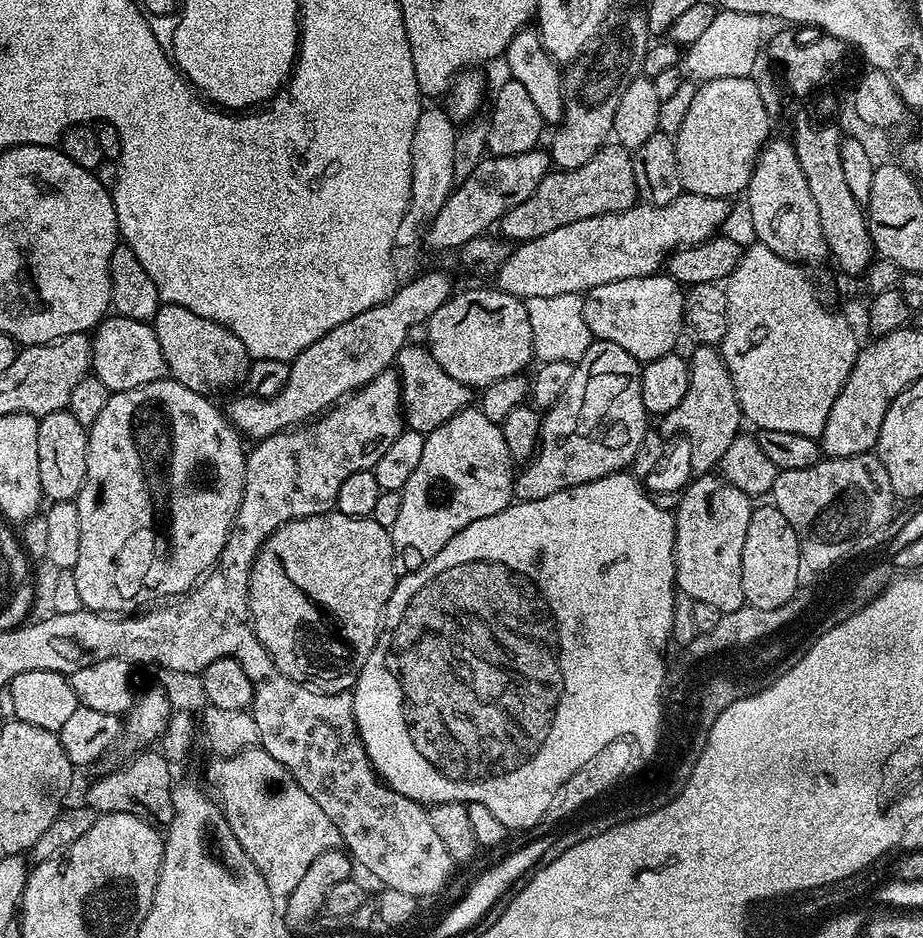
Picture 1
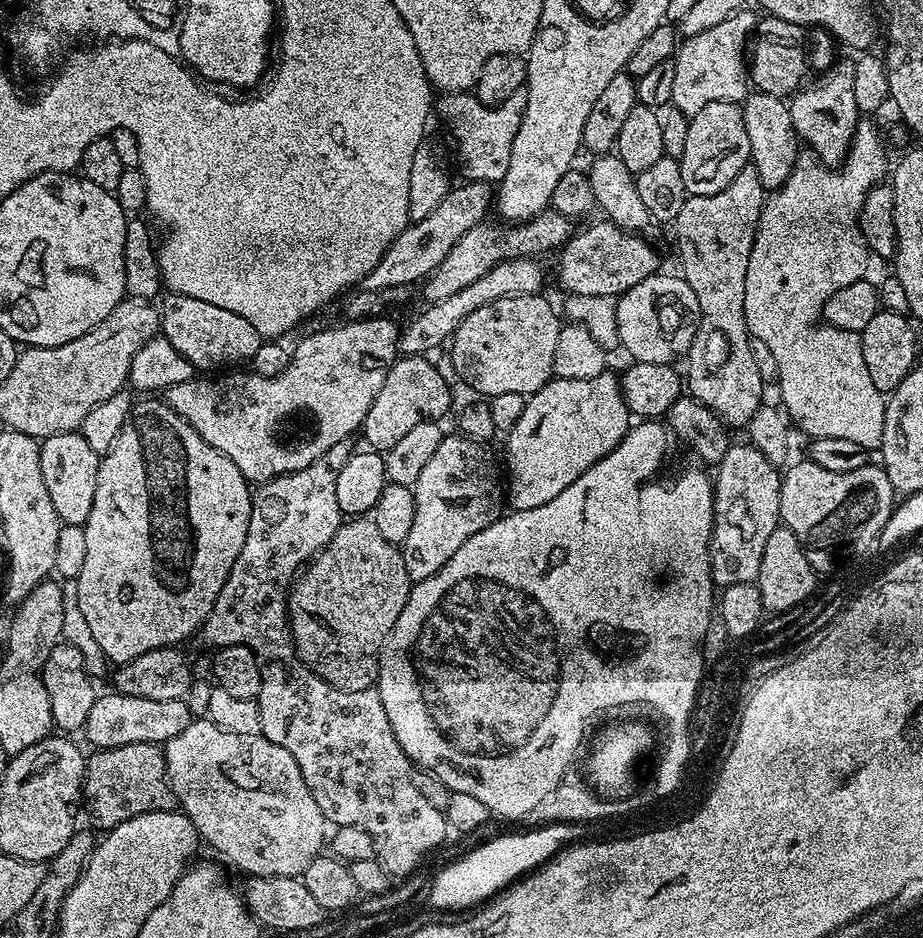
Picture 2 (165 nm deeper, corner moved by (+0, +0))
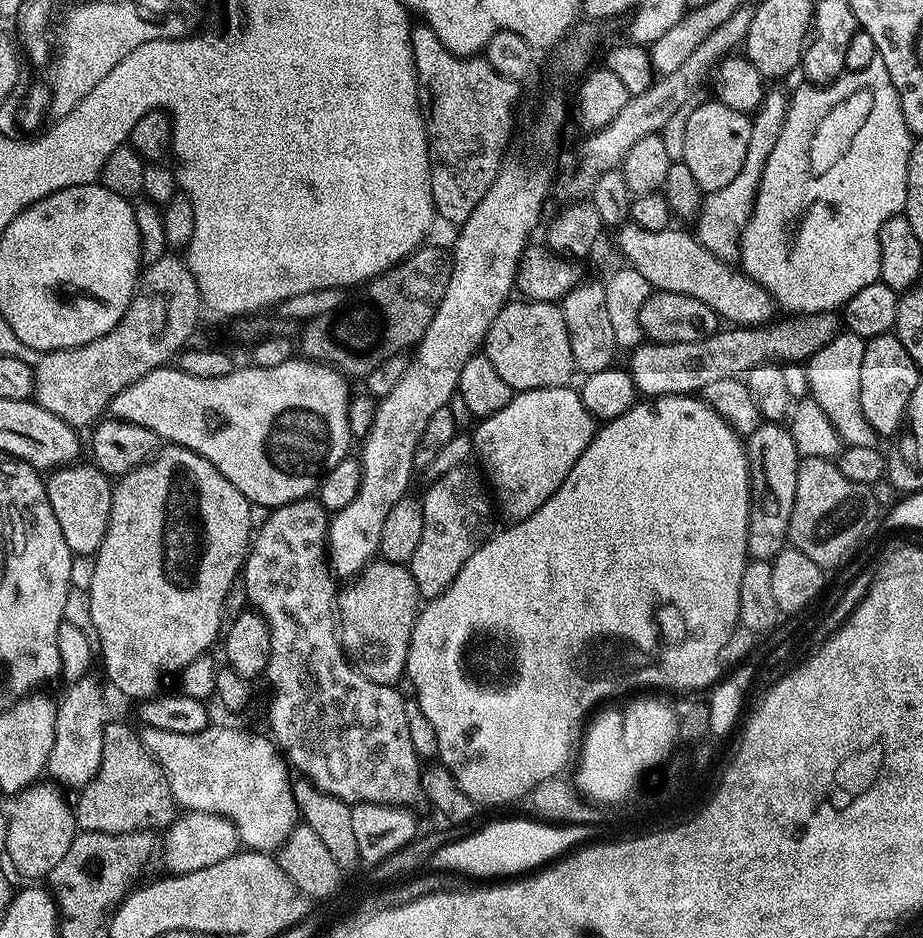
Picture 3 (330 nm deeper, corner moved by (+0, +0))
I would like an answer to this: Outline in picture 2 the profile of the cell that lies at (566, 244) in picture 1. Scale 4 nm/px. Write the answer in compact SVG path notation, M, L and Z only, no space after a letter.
M531 257L504 260L487 271L477 282L464 287L456 294L435 300L428 305L418 316L414 317L400 331L397 351L405 356L429 355L440 344L444 345L451 339L452 333L462 321L473 313L480 305L492 303L503 297L537 295L543 288L544 276L539 261Z

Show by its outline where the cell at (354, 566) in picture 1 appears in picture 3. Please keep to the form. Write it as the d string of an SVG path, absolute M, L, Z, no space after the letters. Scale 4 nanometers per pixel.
M373 559L338 592L338 635L344 655L366 678L379 684L399 685L412 637L412 627L422 604L411 571L386 559Z

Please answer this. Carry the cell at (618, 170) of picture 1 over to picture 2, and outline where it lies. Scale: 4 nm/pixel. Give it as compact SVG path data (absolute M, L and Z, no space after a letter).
M551 210L539 212L537 216L520 223L512 222L507 226L500 224L485 222L474 226L466 230L466 234L462 234L462 238L454 242L454 246L450 246L450 254L446 254L446 258L442 258L442 262L438 262L438 266L423 281L425 301L433 302L458 293L472 282L477 282L478 278L482 278L487 271L504 260L536 258L540 256L539 252L555 253L574 235L573 221Z

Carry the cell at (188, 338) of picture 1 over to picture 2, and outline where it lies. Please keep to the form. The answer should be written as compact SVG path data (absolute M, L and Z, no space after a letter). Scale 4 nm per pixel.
M167 293L163 300L162 306L160 305L161 335L164 335L197 371L245 365L264 343L264 338L246 318L241 318L230 310L219 309L210 302L176 293Z

